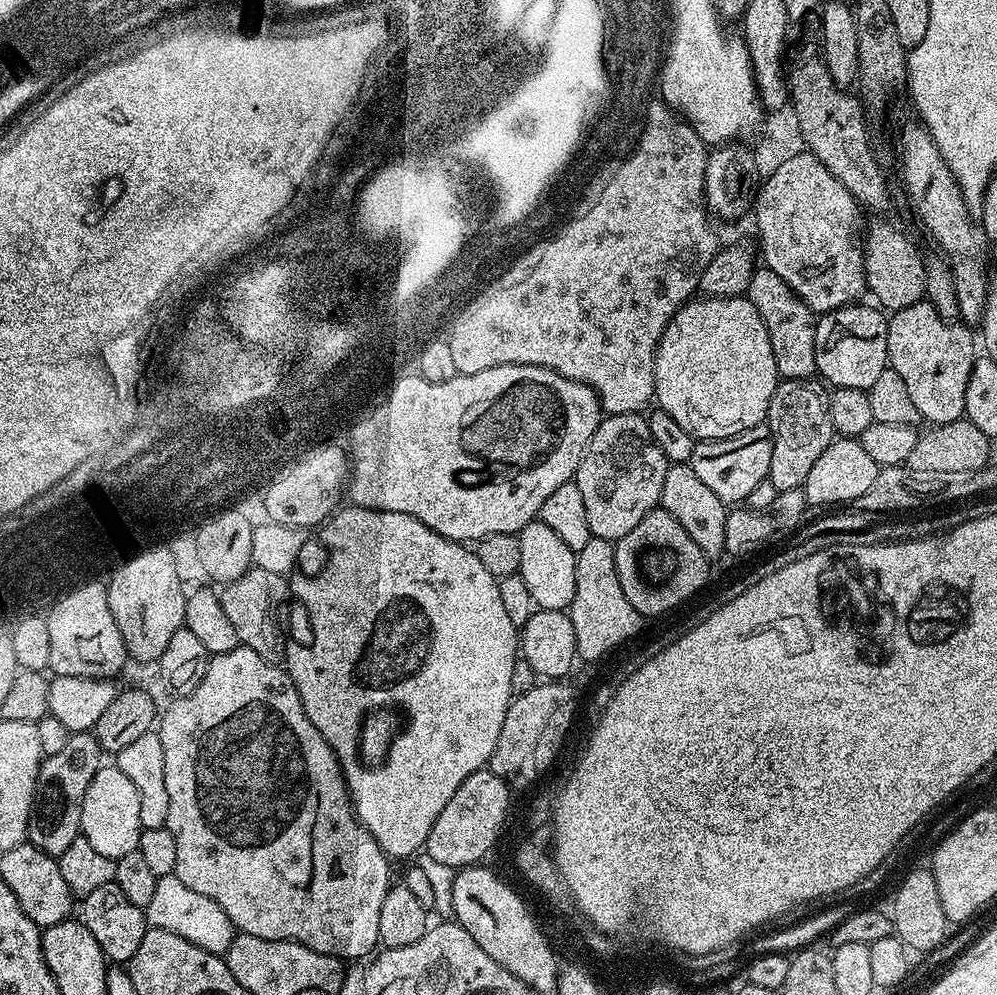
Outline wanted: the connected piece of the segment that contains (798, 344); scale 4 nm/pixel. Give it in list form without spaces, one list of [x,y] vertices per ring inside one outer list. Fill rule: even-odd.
[[[763,266],[753,271],[746,295],[768,328],[777,373],[786,380],[815,377],[817,317],[808,309],[806,302],[798,299],[794,290],[790,290],[790,286],[786,286],[786,282],[782,282],[782,278],[774,274],[774,270]]]

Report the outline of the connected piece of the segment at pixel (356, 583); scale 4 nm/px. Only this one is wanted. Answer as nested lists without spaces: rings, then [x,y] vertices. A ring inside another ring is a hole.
[[[341,507],[339,511],[328,517],[319,529],[320,540],[328,547],[328,561],[321,572],[313,576],[293,575],[290,580],[290,592],[298,603],[304,607],[308,615],[308,624],[312,627],[312,645],[303,648],[300,644],[289,643],[286,648],[286,671],[292,677],[294,686],[302,698],[302,706],[306,710],[306,718],[314,722],[318,734],[326,738],[330,750],[336,756],[340,769],[344,771],[344,784],[348,788],[348,796],[352,800],[352,811],[362,827],[374,837],[385,856],[412,856],[428,843],[430,826],[434,826],[434,818],[442,814],[442,806],[450,802],[454,790],[470,778],[477,770],[487,765],[494,754],[494,746],[498,744],[498,734],[502,732],[502,722],[506,722],[506,710],[514,699],[510,686],[510,678],[514,675],[514,662],[518,659],[518,629],[506,614],[502,606],[502,597],[498,594],[499,579],[482,566],[471,547],[459,540],[451,540],[418,522],[418,518],[410,518],[410,514],[398,514],[390,510],[374,510],[373,508]],[[396,704],[404,707],[408,715],[408,725],[392,741],[381,763],[375,766],[362,766],[360,757],[360,727],[365,717],[376,709],[391,709]]]

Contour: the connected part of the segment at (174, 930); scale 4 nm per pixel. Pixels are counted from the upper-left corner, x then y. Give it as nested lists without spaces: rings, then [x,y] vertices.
[[[174,874],[157,879],[154,894],[150,894],[146,915],[151,927],[170,930],[170,934],[178,934],[178,938],[186,938],[186,942],[194,942],[194,946],[204,948],[207,952],[227,953],[234,935],[230,918],[226,918],[222,906],[190,890],[190,886],[186,886],[186,882]]]

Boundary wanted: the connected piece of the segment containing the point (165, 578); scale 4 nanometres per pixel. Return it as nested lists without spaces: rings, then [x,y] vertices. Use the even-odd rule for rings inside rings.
[[[148,546],[148,549],[145,550],[145,552],[140,552],[137,554],[137,556],[132,556],[129,558],[128,561],[125,562],[124,565],[121,566],[120,569],[117,570],[116,573],[113,574],[112,577],[109,578],[109,580],[106,580],[106,587],[108,590],[108,601],[110,602],[110,614],[114,614],[114,622],[118,622],[118,634],[122,634],[122,642],[124,643],[124,651],[127,653],[129,657],[132,656],[134,659],[137,660],[140,664],[152,664],[155,665],[160,659],[162,658],[162,650],[166,650],[166,646],[168,643],[170,643],[170,637],[174,635],[174,630],[178,630],[179,628],[184,627],[184,602],[186,599],[186,587],[184,588],[184,584],[182,581],[180,581],[180,572],[178,569],[176,569],[176,566],[178,567],[178,560],[177,557],[174,555],[173,549],[171,547],[168,548],[150,548],[154,546]]]

